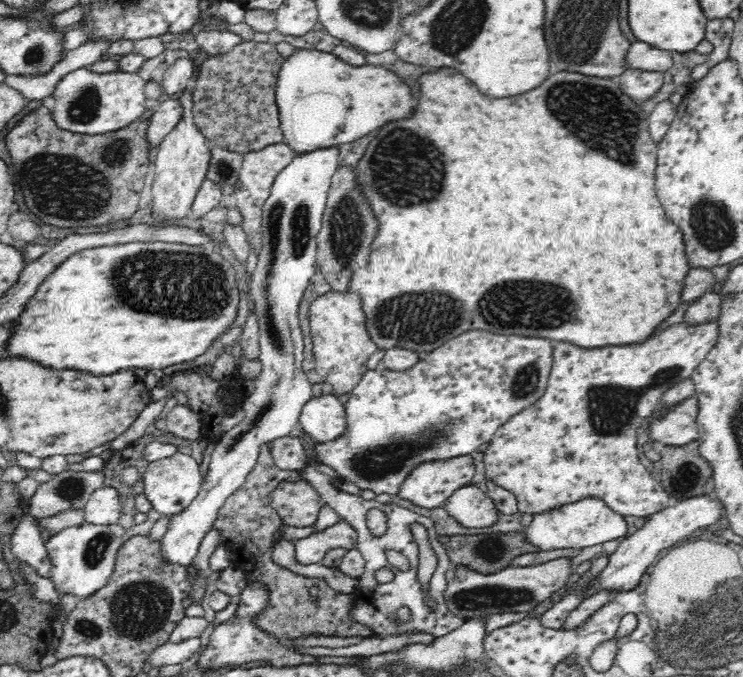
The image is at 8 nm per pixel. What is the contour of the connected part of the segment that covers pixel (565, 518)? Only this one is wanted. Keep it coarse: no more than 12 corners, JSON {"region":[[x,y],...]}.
{"region":[[601,500],[534,515],[524,537],[538,552],[579,550],[624,536]]}

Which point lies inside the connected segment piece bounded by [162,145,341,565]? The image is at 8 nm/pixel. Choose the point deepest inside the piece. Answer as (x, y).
(292, 215)

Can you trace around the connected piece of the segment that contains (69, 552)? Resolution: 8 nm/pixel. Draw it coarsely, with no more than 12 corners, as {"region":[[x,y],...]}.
{"region":[[120,524],[60,530],[46,546],[60,596],[88,600],[113,575]]}

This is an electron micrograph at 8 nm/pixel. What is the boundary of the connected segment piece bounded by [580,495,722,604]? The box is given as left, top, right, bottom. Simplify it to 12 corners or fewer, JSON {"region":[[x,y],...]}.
{"region":[[705,495],[652,515],[581,585],[580,604],[636,590],[658,552],[717,522]]}

